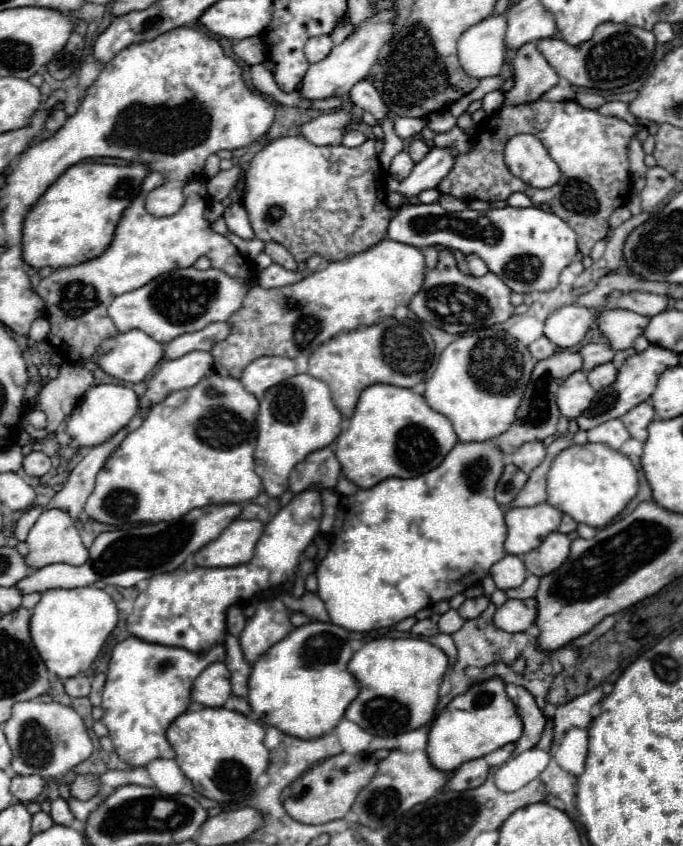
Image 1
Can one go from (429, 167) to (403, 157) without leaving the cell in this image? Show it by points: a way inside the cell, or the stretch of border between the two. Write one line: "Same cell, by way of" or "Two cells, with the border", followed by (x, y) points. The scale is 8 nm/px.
Two cells, with the border (387, 176), (393, 176), (399, 178), (400, 180), (404, 179), (405, 177), (407, 177), (409, 173), (411, 173), (413, 167), (416, 164)

